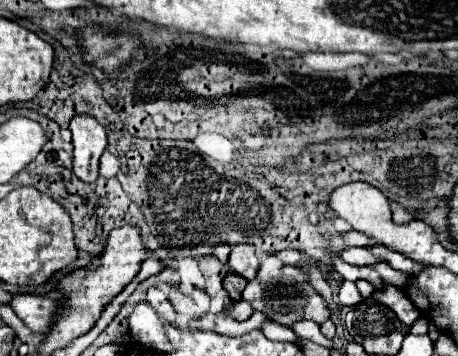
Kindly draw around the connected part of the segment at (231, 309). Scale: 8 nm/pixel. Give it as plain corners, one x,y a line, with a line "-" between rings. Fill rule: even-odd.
224,298
224,312
236,320
248,320
252,316
252,306
244,300
232,302
230,298

